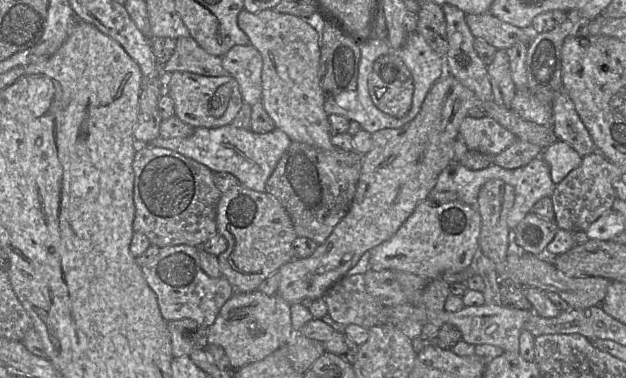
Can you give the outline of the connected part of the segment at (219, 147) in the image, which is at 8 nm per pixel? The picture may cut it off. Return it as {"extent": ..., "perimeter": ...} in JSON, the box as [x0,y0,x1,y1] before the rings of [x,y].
{"extent":[145,124,292,192],"perimeter":[[[228,124],[218,128],[199,127],[189,137],[157,137],[145,146],[173,150],[207,166],[212,172],[228,172],[234,175],[242,186],[258,192],[265,192],[266,183],[280,158],[292,140],[282,130],[258,134],[250,129],[237,128]]]}

